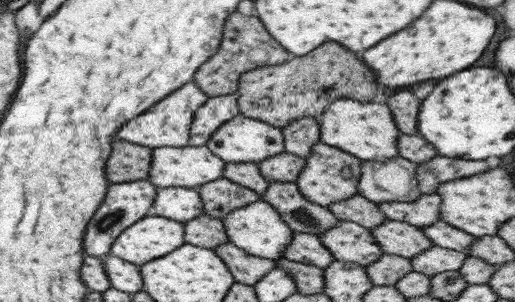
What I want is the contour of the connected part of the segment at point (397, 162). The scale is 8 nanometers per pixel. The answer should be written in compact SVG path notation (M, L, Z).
M396 155L382 160L360 162L358 195L374 203L410 202L420 196L416 164Z

